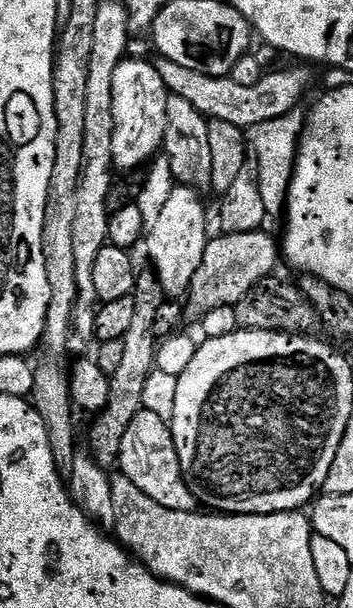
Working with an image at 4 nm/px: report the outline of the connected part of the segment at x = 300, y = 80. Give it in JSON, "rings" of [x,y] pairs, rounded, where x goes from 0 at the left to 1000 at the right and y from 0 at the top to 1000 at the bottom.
{"rings":[[[459,90],[442,92],[439,109],[482,156],[541,166],[541,173],[552,173],[552,179],[564,179],[564,186],[575,186],[589,197],[646,199],[686,212],[722,212],[756,199],[773,199],[779,192],[850,178],[853,161],[875,150],[875,117],[864,107],[830,107],[841,110],[819,110],[810,117],[765,115],[742,130],[722,133],[722,140],[677,140],[677,133],[646,123],[598,127],[552,113],[527,113]]]}

